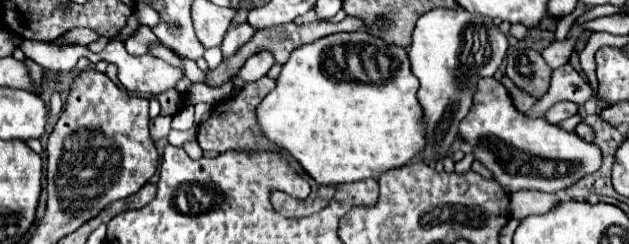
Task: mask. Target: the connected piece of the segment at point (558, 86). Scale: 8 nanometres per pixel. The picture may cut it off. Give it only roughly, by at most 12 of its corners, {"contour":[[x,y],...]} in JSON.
{"contour":[[567,63],[525,115],[545,117],[559,101],[585,105],[591,85]]}

